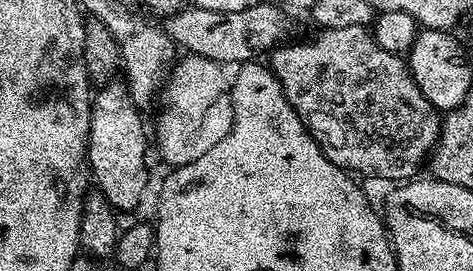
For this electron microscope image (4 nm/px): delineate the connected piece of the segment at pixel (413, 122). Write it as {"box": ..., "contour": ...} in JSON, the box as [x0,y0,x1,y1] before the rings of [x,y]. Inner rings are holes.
{"box":[269,27,441,183],"contour":[[[337,27],[336,29],[319,29],[316,37],[312,41],[299,41],[296,45],[287,45],[288,43],[279,43],[271,49],[269,53],[269,67],[275,73],[275,77],[281,83],[281,87],[285,91],[285,95],[289,99],[289,103],[297,111],[297,115],[307,126],[307,129],[315,137],[317,142],[323,149],[323,154],[330,159],[334,165],[339,165],[342,169],[350,171],[352,174],[360,175],[364,173],[367,177],[380,177],[383,181],[395,181],[391,183],[403,183],[408,179],[414,178],[419,168],[424,168],[425,162],[430,158],[432,149],[439,141],[439,126],[441,124],[440,114],[429,103],[429,99],[425,99],[425,95],[421,95],[421,87],[417,87],[417,83],[411,74],[411,68],[408,67],[406,60],[400,54],[393,51],[385,51],[385,47],[381,47],[375,41],[374,32],[367,27]]]}

